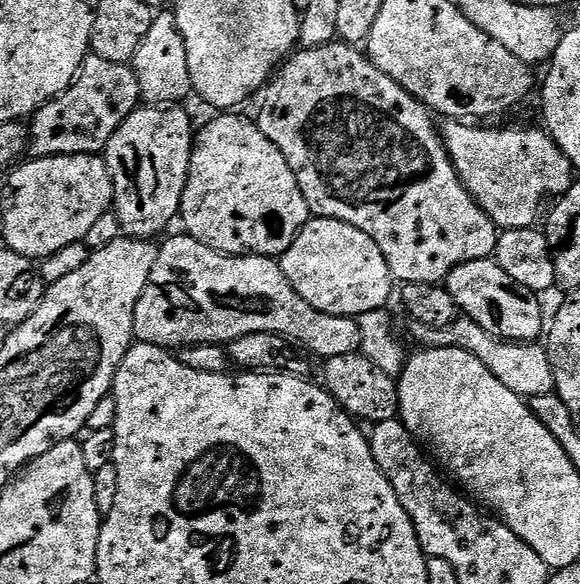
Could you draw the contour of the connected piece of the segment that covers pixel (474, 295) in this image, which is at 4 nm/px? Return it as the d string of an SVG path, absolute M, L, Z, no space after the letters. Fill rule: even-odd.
M495 259L466 262L448 275L446 287L454 298L457 309L469 316L486 334L499 340L513 340L515 344L531 344L539 341L546 332L546 316L540 305L541 297L526 290L498 266Z

